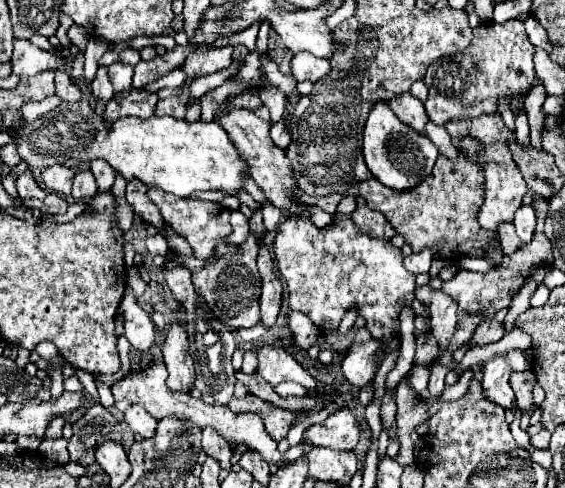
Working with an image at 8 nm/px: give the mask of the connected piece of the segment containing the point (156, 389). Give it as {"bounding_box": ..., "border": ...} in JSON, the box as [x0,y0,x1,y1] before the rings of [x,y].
{"bounding_box":[111,361,285,465],"border":[[[141,361],[131,363],[129,371],[111,387],[113,389],[113,397],[115,397],[115,407],[119,411],[125,411],[127,405],[137,403],[141,407],[145,407],[145,411],[149,415],[153,415],[155,419],[163,419],[167,415],[179,415],[179,419],[187,419],[199,427],[213,427],[219,435],[223,435],[227,441],[231,443],[245,443],[247,447],[255,449],[267,463],[279,463],[285,465],[283,461],[283,453],[277,451],[277,443],[271,441],[271,437],[267,435],[263,421],[259,415],[255,413],[243,413],[243,415],[235,415],[229,407],[223,405],[207,405],[201,399],[191,397],[189,393],[179,393],[179,391],[171,391],[165,383],[165,363],[163,361],[151,361],[147,365],[143,365]]]}

